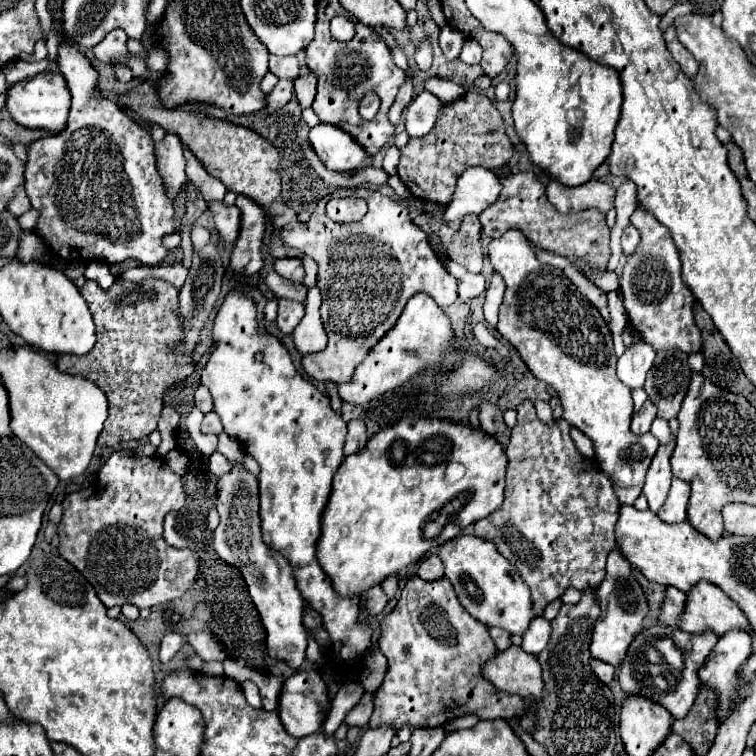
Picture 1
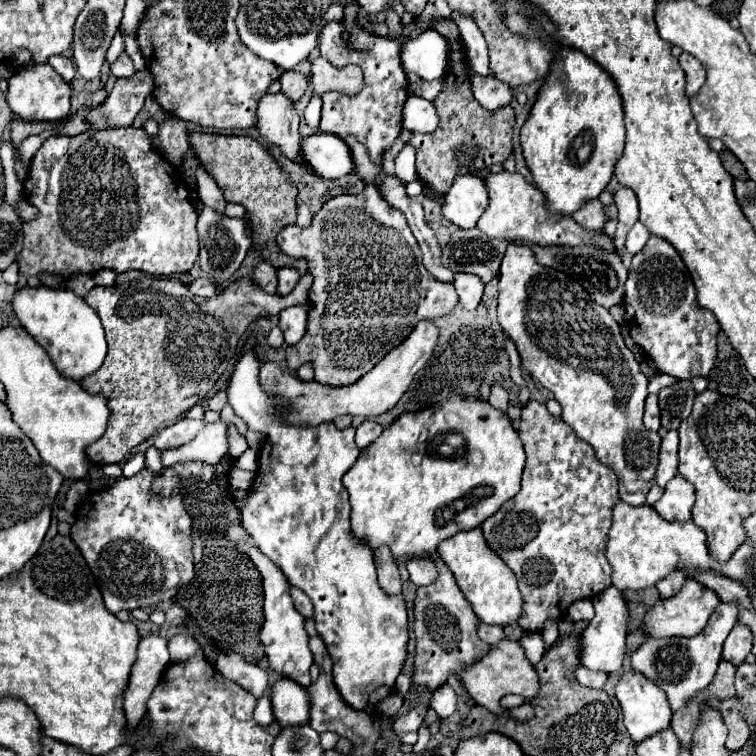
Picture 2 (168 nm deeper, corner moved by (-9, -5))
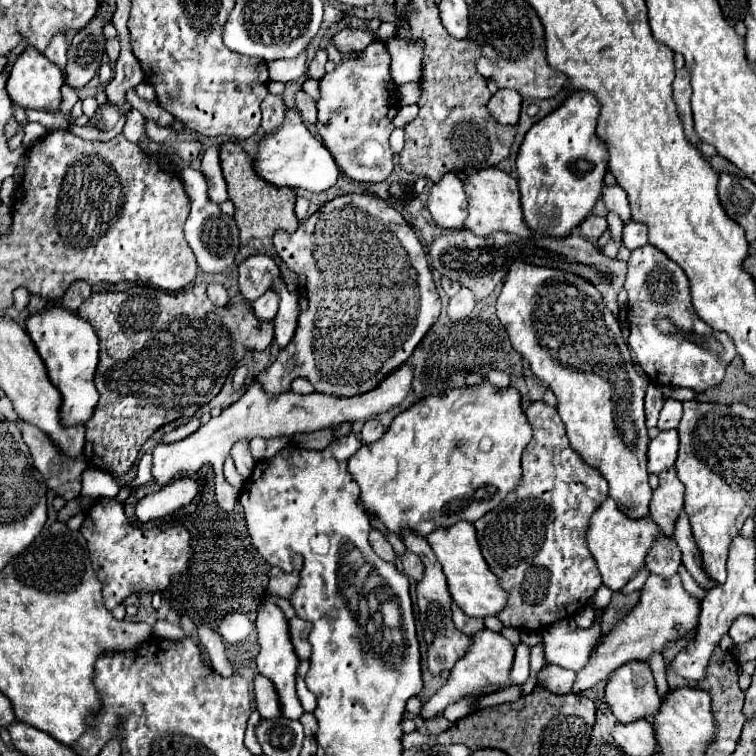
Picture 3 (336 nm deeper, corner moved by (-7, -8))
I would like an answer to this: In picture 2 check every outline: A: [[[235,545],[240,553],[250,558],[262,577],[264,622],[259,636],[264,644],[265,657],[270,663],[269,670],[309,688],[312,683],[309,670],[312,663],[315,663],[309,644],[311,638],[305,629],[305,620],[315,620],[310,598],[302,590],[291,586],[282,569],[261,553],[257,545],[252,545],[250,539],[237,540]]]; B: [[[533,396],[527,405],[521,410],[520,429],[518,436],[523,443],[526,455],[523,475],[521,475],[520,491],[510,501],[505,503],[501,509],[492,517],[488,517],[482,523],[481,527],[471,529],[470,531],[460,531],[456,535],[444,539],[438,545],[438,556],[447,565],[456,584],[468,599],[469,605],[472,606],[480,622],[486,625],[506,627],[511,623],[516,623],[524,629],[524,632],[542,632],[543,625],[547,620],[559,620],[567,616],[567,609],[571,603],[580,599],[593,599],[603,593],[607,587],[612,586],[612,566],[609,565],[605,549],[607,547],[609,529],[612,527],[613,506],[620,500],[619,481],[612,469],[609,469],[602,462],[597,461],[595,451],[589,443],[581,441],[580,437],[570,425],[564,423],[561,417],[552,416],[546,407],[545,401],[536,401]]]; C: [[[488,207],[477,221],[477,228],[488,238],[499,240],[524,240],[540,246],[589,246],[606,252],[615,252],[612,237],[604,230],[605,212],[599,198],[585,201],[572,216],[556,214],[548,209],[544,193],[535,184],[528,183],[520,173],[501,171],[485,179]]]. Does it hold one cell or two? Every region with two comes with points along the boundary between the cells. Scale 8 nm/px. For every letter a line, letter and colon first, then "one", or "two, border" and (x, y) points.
A: two, border (291, 586), (290, 595), (295, 609), (305, 619)
B: two, border (481, 527), (487, 545), (515, 575), (517, 587), (523, 596), (523, 610), (517, 622)
C: two, border (570, 216), (590, 230), (601, 230)

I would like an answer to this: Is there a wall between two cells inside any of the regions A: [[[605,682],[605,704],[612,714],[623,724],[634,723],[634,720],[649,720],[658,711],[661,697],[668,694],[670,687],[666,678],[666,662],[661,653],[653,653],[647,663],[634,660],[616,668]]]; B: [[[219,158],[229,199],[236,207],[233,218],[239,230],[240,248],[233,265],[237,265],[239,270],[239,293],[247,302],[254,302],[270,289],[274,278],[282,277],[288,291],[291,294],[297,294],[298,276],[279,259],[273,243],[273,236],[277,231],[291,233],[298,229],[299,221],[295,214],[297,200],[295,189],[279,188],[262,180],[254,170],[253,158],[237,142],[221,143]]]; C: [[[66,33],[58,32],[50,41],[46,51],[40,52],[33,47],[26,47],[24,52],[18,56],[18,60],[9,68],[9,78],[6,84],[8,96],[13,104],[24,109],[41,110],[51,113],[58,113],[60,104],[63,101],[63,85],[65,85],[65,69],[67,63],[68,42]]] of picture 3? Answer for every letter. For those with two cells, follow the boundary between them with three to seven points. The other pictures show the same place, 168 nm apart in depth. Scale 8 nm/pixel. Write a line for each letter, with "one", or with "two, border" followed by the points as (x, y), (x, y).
A: two, border (646, 663), (649, 665), (653, 676), (656, 691), (661, 696)
B: two, border (237, 265), (249, 255), (263, 253), (269, 255), (274, 260), (281, 276)
C: two, border (42, 53), (53, 62), (63, 71)

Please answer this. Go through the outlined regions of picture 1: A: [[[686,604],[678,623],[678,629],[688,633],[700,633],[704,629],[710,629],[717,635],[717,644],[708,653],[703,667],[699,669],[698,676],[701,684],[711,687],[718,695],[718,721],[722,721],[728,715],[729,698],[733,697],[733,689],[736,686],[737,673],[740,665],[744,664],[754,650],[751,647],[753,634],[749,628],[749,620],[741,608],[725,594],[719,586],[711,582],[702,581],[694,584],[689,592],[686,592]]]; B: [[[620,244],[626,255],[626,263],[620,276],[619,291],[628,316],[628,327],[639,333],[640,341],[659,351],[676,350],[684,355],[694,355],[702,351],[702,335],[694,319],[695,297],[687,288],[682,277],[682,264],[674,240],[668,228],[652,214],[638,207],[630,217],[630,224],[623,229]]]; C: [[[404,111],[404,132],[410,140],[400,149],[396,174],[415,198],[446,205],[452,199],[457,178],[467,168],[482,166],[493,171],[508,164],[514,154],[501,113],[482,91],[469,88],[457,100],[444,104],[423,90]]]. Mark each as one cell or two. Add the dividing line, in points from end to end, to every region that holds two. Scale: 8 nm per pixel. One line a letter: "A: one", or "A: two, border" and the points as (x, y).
A: two, border (749, 630), (732, 627), (718, 637)
B: two, border (630, 224), (639, 232), (639, 240), (634, 249), (626, 255)
C: two, border (444, 104), (439, 109), (436, 120), (430, 130), (420, 137), (410, 137)

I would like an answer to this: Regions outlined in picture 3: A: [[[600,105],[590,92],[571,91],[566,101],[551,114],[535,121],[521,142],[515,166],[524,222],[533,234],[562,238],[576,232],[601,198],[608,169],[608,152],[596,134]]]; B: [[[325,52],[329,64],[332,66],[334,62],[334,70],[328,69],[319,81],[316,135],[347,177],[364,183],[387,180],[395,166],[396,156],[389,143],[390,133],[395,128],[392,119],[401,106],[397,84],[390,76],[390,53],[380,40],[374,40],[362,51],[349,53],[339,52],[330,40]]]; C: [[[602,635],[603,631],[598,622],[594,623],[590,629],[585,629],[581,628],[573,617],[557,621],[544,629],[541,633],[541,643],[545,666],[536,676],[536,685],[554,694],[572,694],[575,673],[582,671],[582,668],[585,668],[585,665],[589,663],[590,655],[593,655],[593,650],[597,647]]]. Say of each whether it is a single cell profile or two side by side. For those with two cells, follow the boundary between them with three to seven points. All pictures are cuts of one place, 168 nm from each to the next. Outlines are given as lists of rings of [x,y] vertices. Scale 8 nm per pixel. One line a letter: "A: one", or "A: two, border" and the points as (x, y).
A: one
B: one
C: two, border (545, 663), (554, 664), (575, 672)

